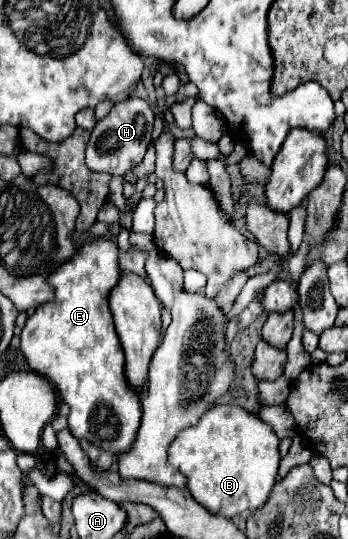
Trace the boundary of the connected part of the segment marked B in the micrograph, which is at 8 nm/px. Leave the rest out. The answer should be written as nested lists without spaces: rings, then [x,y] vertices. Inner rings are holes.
[[[213,406],[197,426],[183,430],[169,448],[169,464],[185,474],[191,496],[211,514],[235,518],[261,508],[279,468],[279,438],[267,422],[241,406]]]

